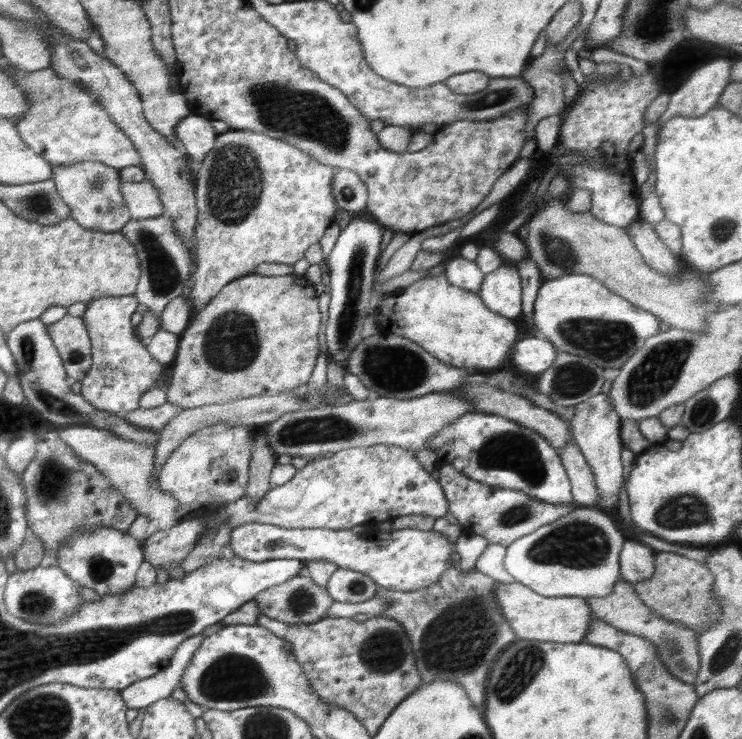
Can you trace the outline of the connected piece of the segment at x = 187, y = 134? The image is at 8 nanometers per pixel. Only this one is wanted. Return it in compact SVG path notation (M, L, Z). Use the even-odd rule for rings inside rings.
M190 114L178 123L175 134L193 162L199 163L208 156L218 135L210 121L196 114Z

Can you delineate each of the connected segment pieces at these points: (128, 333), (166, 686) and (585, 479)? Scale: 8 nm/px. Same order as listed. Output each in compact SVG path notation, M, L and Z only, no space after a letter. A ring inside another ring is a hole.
M134 295L106 296L86 303L87 309L82 318L88 324L92 339L93 364L80 381L80 394L92 406L124 416L139 407L140 395L157 386L158 377L167 366L152 358L146 350L146 341L134 334L130 318L139 303Z
M203 633L186 638L176 649L166 668L119 691L122 698L129 703L129 707L144 708L161 698L170 697L176 686L179 686L180 678L186 672L186 666L190 664L194 652L204 638Z
M570 440L558 454L570 480L575 505L596 507L601 495L597 490L595 474L592 473L577 444L574 440Z

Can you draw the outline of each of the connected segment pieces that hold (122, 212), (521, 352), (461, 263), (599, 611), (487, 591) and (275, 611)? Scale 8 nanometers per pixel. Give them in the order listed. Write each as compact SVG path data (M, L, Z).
M82 161L70 165L53 165L53 180L61 197L73 212L73 219L87 229L113 233L120 231L130 220L128 204L121 193L121 171L102 161Z
M530 335L516 342L512 350L512 362L515 362L516 370L533 379L550 368L557 351L548 339Z
M460 256L448 262L443 276L446 276L448 282L455 287L464 288L464 290L478 295L485 275L476 265L476 261L470 261Z
M621 579L615 586L614 591L608 597L589 597L586 598L586 604L590 605L593 615L598 620L614 626L621 630L626 630L628 634L636 634L646 638L654 650L656 650L657 658L666 670L678 678L680 682L693 685L700 670L700 653L698 653L698 634L692 629L684 627L682 623L674 623L668 621L658 613L654 613L654 609L646 606L646 603L638 597L634 591L632 584Z
M458 562L442 573L438 581L421 590L399 592L379 588L378 597L388 600L390 607L378 613L380 618L392 618L410 638L416 658L416 668L423 680L458 682L473 706L483 714L486 702L488 674L498 654L516 642L516 633L496 605L495 585L498 581L480 573L476 567L462 571Z
M305 573L296 575L287 580L286 583L272 586L258 594L253 600L258 602L260 614L286 623L288 625L305 625L318 622L326 618L326 612L330 610L330 605L334 602L326 590L318 587Z

